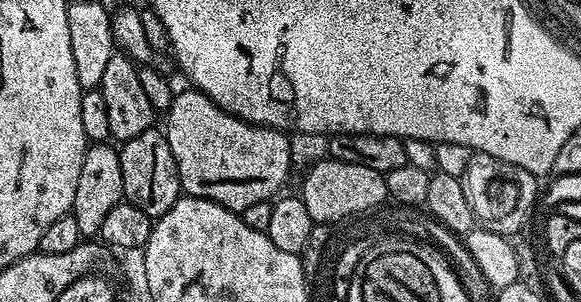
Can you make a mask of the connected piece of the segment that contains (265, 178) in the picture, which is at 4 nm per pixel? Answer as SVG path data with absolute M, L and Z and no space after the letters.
M179 90L171 101L171 107L164 113L164 134L176 161L178 180L183 192L192 197L216 201L216 205L224 205L224 209L239 213L248 209L248 205L273 200L283 190L281 187L290 175L291 136L285 131L276 130L275 127L245 123L240 117L229 115L224 109L220 109L202 91L189 90Z

